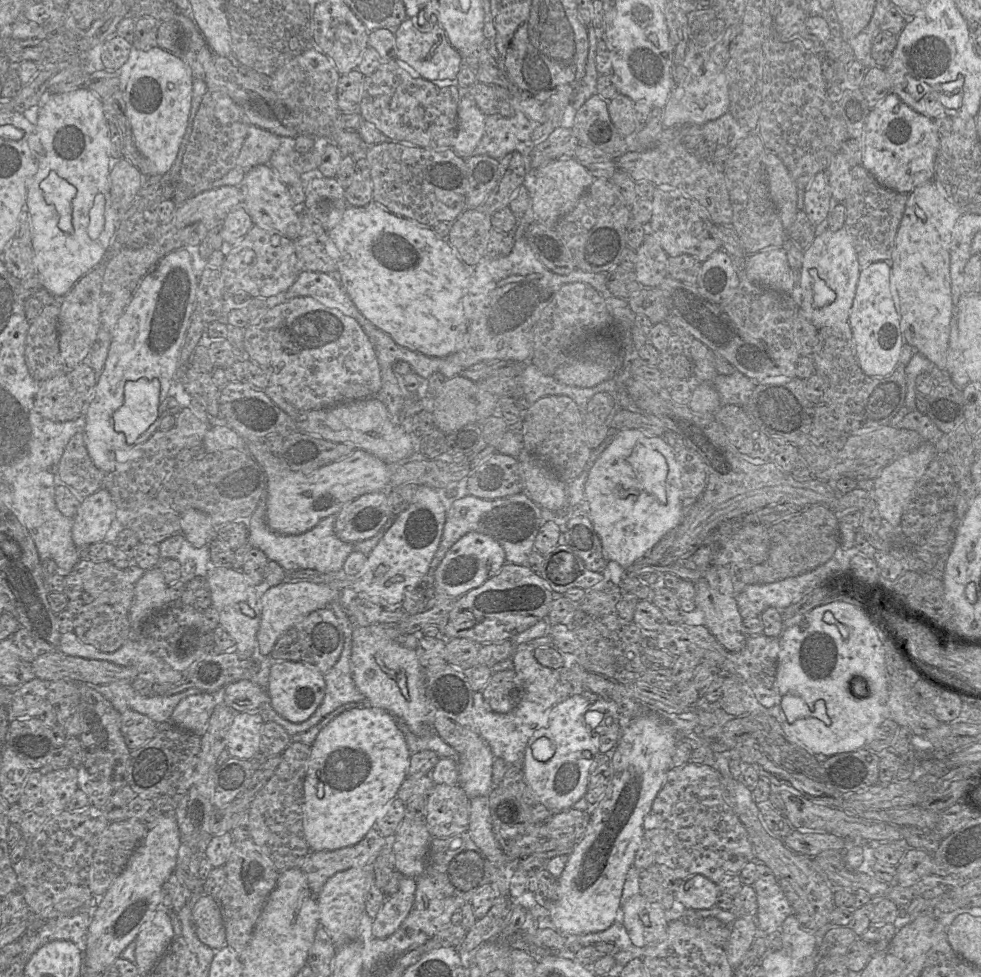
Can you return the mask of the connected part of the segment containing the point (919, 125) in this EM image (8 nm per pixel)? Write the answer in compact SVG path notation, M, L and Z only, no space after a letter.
M895 93L871 109L862 134L862 166L884 187L910 194L916 187L934 180L940 135L933 119L904 103Z

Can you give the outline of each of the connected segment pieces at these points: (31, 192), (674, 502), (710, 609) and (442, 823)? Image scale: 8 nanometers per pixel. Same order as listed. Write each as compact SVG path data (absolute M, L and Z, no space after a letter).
M85 87L66 93L48 93L39 105L38 120L35 125L37 135L37 168L35 175L28 179L26 191L26 208L31 221L31 247L33 249L33 263L35 274L39 278L42 287L58 299L63 298L76 284L93 268L98 266L108 255L109 245L115 232L118 211L114 208L110 194L110 170L118 159L111 157L111 142L106 114L102 100L91 90Z
M622 429L617 431L611 444L595 461L589 471L585 484L585 499L587 512L593 527L598 534L603 552L608 561L615 561L625 570L629 569L635 561L645 557L648 552L670 531L676 530L684 517L684 503L682 498L681 465L677 461L677 452L663 439L663 437L651 436L637 429Z
M712 564L694 584L696 607L704 617L705 626L726 650L730 652L742 650L746 644L747 636L743 632L743 619L739 613L728 569Z
M435 784L425 796L424 822L431 837L449 837L466 831L469 798L459 785Z

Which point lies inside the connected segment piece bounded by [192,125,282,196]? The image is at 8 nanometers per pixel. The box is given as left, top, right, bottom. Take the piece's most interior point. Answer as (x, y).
(258, 146)

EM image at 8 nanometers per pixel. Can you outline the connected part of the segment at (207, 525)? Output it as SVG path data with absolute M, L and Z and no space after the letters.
M188 509L180 514L180 520L181 532L193 547L204 547L214 539L214 526L207 514Z

